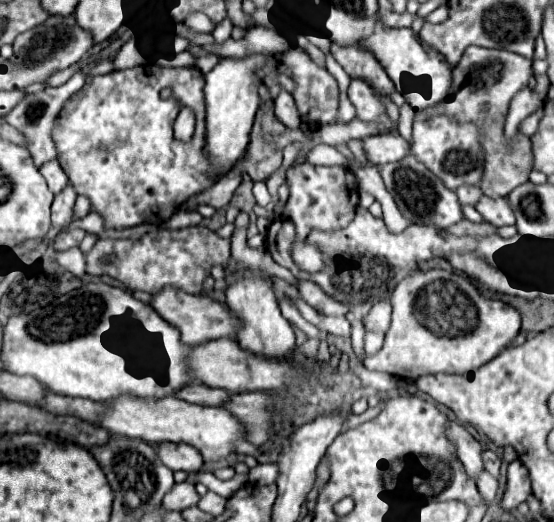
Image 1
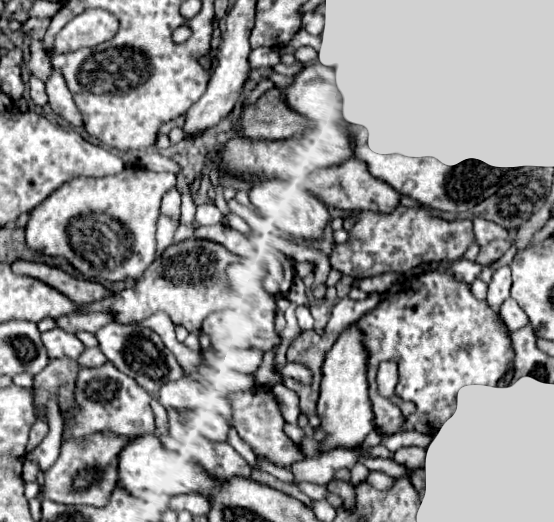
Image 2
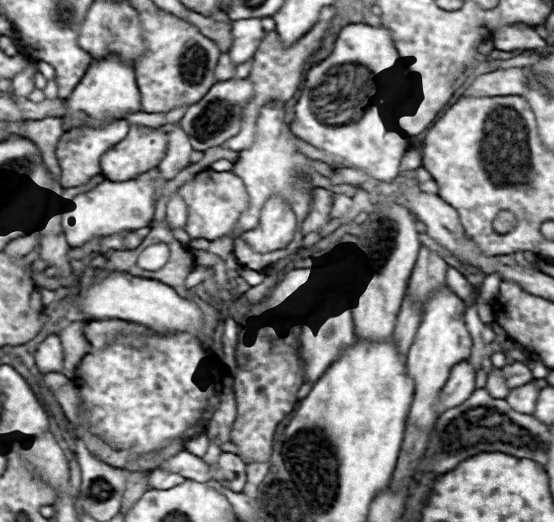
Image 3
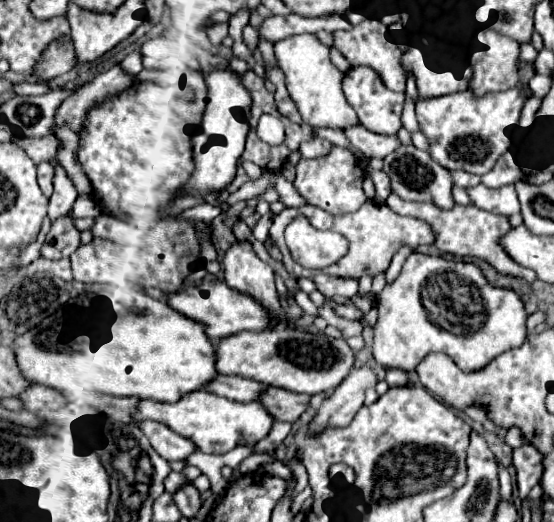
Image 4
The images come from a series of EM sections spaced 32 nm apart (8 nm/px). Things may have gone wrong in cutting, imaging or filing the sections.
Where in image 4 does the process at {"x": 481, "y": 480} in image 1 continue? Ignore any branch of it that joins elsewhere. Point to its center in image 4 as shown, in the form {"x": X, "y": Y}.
{"x": 505, "y": 513}

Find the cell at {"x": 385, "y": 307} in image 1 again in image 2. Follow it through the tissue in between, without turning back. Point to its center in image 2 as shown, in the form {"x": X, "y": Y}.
{"x": 165, "y": 224}

